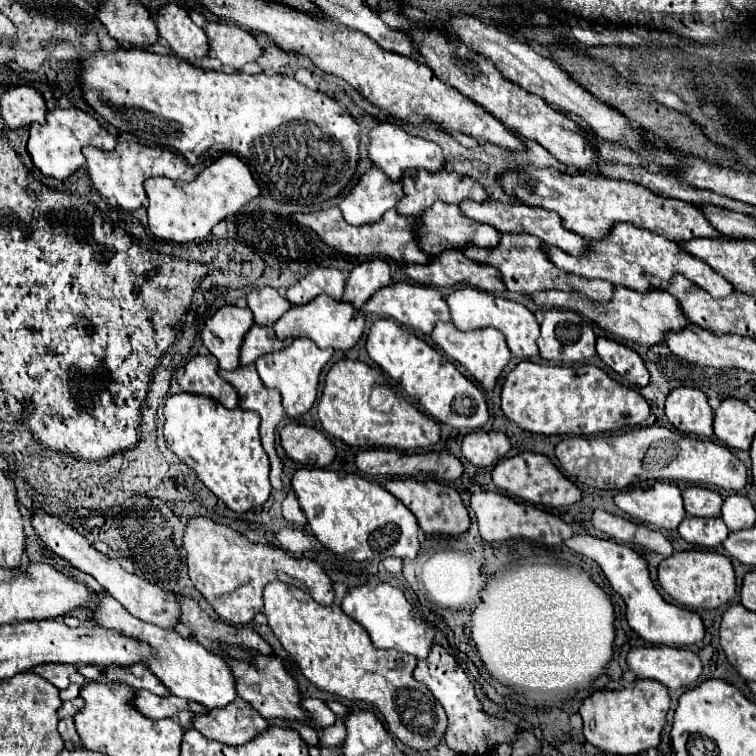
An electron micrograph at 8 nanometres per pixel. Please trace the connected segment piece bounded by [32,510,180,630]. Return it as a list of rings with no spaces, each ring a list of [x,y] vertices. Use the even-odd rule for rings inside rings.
[[[38,510],[32,516],[32,526],[38,532],[38,536],[42,538],[42,542],[46,544],[46,548],[50,548],[60,558],[68,560],[74,568],[94,576],[100,582],[100,586],[104,586],[110,592],[110,596],[116,598],[132,616],[136,616],[140,620],[146,620],[146,622],[150,622],[154,626],[160,626],[160,628],[168,628],[168,630],[176,628],[176,624],[180,622],[180,600],[174,592],[158,588],[156,584],[150,584],[148,580],[126,572],[118,564],[118,560],[114,560],[110,556],[104,556],[98,550],[94,550],[94,546],[90,546],[88,540],[84,536],[80,536],[72,526],[64,524],[62,520],[58,520],[54,516],[44,514],[42,510]]]

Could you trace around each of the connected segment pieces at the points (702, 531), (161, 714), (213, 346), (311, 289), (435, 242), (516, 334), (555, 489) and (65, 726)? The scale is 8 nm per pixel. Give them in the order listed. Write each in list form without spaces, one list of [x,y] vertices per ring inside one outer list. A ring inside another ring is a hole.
[[[686,516],[682,520],[678,532],[686,542],[706,548],[720,546],[730,534],[722,518],[692,518],[692,516]]]
[[[146,690],[142,692],[136,692],[136,698],[134,698],[134,706],[148,718],[152,720],[160,720],[160,718],[172,718],[176,716],[178,712],[182,710],[190,710],[194,714],[204,714],[208,712],[206,708],[202,708],[200,704],[194,704],[194,702],[186,702],[182,698],[176,698],[176,696],[156,696],[156,694],[150,694]]]
[[[222,306],[206,322],[202,342],[218,358],[220,368],[234,370],[240,366],[240,346],[252,326],[252,312],[238,306]]]
[[[314,268],[310,274],[306,274],[302,280],[298,280],[294,286],[288,288],[286,298],[294,306],[302,306],[310,302],[318,294],[328,294],[334,300],[342,298],[346,278],[336,268]]]
[[[434,204],[426,216],[418,218],[420,220],[420,244],[422,250],[428,252],[428,256],[440,256],[444,250],[464,250],[468,246],[478,246],[478,248],[496,248],[500,244],[500,232],[488,224],[480,224],[476,220],[470,220],[462,214],[462,210],[456,204]]]
[[[458,288],[458,290],[454,290],[452,294],[448,294],[446,304],[450,308],[452,322],[458,330],[470,332],[470,330],[476,330],[476,328],[492,326],[492,328],[500,330],[506,336],[508,348],[514,356],[518,356],[518,358],[538,356],[536,338],[540,334],[540,326],[538,326],[534,314],[526,306],[522,306],[518,302],[504,300],[502,296],[496,296],[496,294],[490,294],[490,292],[478,292],[476,288]]]
[[[522,452],[512,458],[506,458],[506,460],[498,462],[496,468],[492,470],[492,480],[500,490],[506,490],[508,494],[512,494],[516,498],[522,498],[526,502],[540,504],[540,506],[562,508],[562,506],[570,506],[582,498],[580,488],[576,484],[572,484],[566,476],[562,476],[560,470],[544,454]]]
[[[70,718],[70,720],[60,720],[60,724],[58,724],[58,732],[60,732],[60,736],[62,736],[64,742],[72,742],[76,748],[84,748],[84,746],[82,746],[82,740],[80,740],[76,728],[74,728],[72,718]]]

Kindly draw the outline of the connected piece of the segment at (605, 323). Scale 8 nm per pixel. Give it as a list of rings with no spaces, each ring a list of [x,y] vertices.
[[[616,286],[614,300],[610,304],[594,304],[588,296],[578,296],[578,292],[538,292],[534,294],[534,302],[542,308],[562,308],[562,310],[574,310],[586,318],[590,318],[594,324],[598,324],[608,334],[616,336],[622,342],[636,342],[644,348],[652,348],[656,344],[662,344],[666,340],[668,332],[678,332],[690,326],[690,320],[680,310],[678,300],[674,300],[672,294],[664,290],[654,290],[642,296],[640,292],[630,292],[630,288]]]

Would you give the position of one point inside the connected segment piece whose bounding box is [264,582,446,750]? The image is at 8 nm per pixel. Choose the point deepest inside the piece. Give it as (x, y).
(334, 652)

